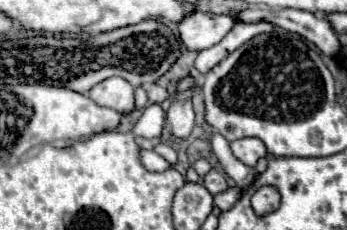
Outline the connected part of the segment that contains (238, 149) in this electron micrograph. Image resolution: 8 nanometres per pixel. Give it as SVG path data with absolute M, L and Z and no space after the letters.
M242 138L230 144L232 152L238 160L242 160L246 166L256 166L260 158L268 156L268 150L260 138Z

